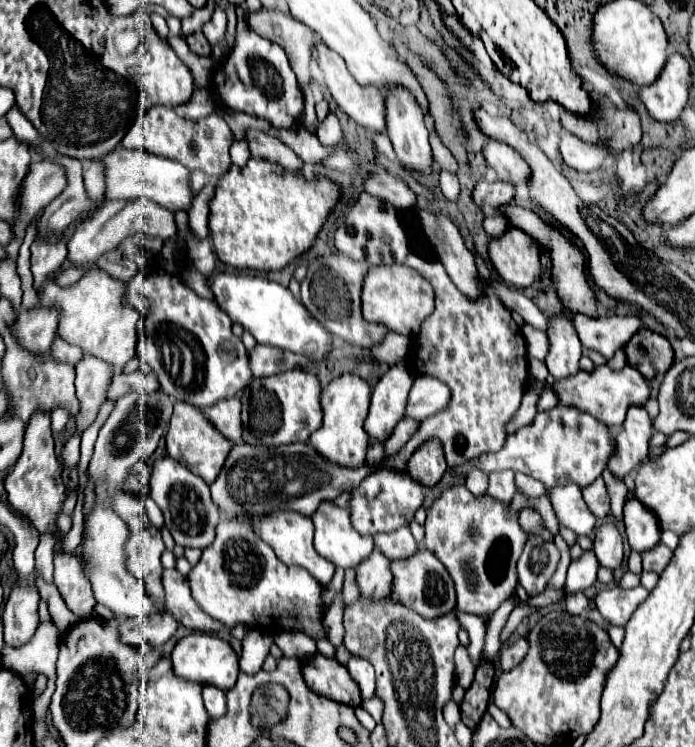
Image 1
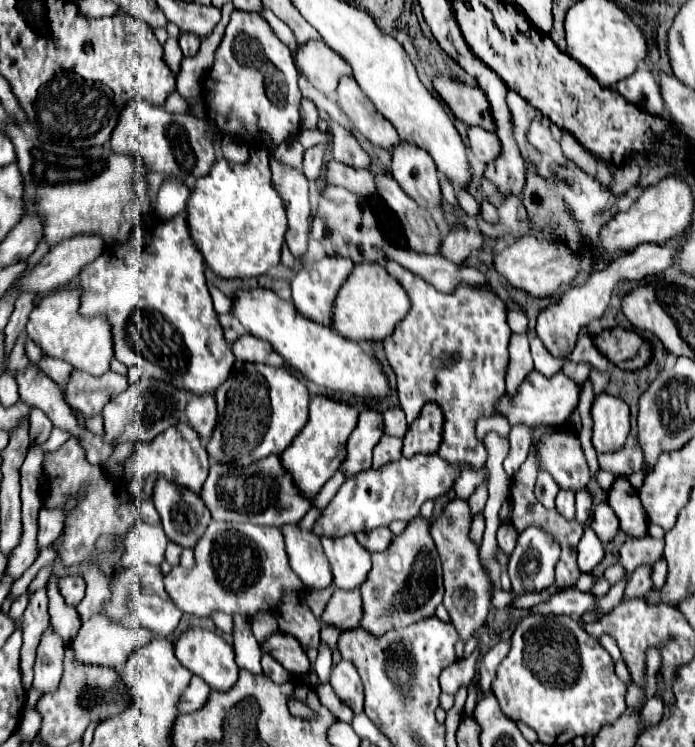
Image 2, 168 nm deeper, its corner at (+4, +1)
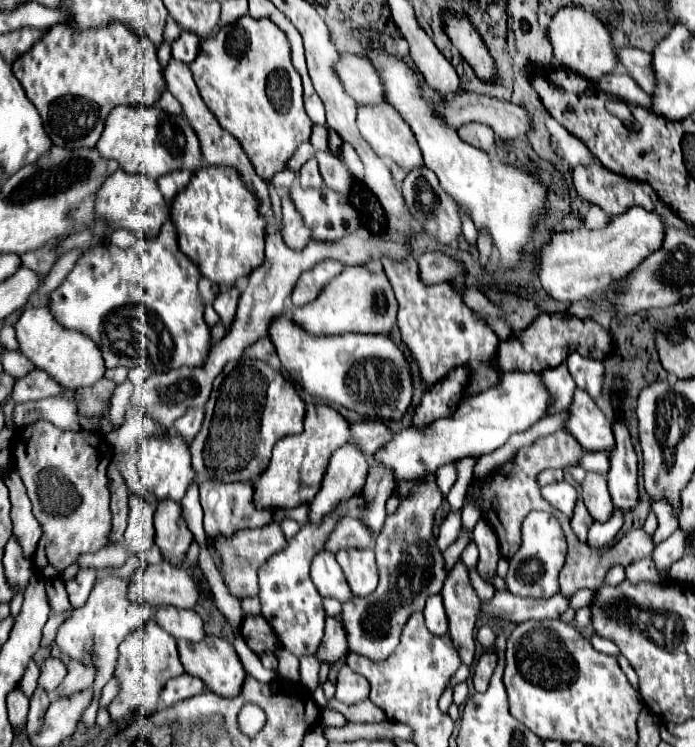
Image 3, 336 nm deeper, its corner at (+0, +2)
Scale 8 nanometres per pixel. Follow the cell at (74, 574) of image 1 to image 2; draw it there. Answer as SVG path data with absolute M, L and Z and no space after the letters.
M81 576L59 578L59 592L69 606L77 606L85 596L85 580Z

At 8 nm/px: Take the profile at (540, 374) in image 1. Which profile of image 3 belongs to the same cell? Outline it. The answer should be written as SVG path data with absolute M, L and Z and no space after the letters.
M571 355L571 361L567 359L565 363L577 387L587 391L593 399L597 399L601 395L601 385L603 385L603 363L597 359L581 357L581 355Z

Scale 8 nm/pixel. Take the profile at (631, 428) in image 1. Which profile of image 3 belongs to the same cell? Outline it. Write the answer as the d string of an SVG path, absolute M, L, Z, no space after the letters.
M575 389L569 405L565 431L573 435L585 451L611 451L613 449L613 421L595 405L585 391Z

